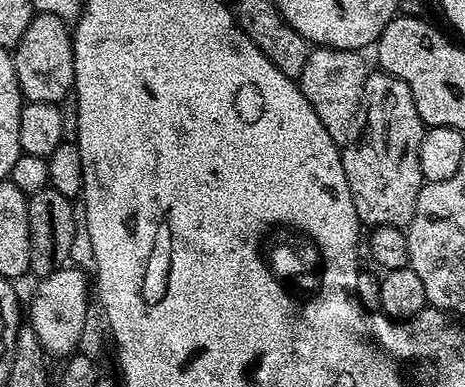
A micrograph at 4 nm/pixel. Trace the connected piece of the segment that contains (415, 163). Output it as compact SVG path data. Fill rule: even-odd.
M367 72L354 129L340 149L359 222L366 224L367 221L370 227L409 225L416 211L418 192L424 184L418 158L423 132L420 111L416 111L416 99L412 99L408 83L396 79L391 73Z

